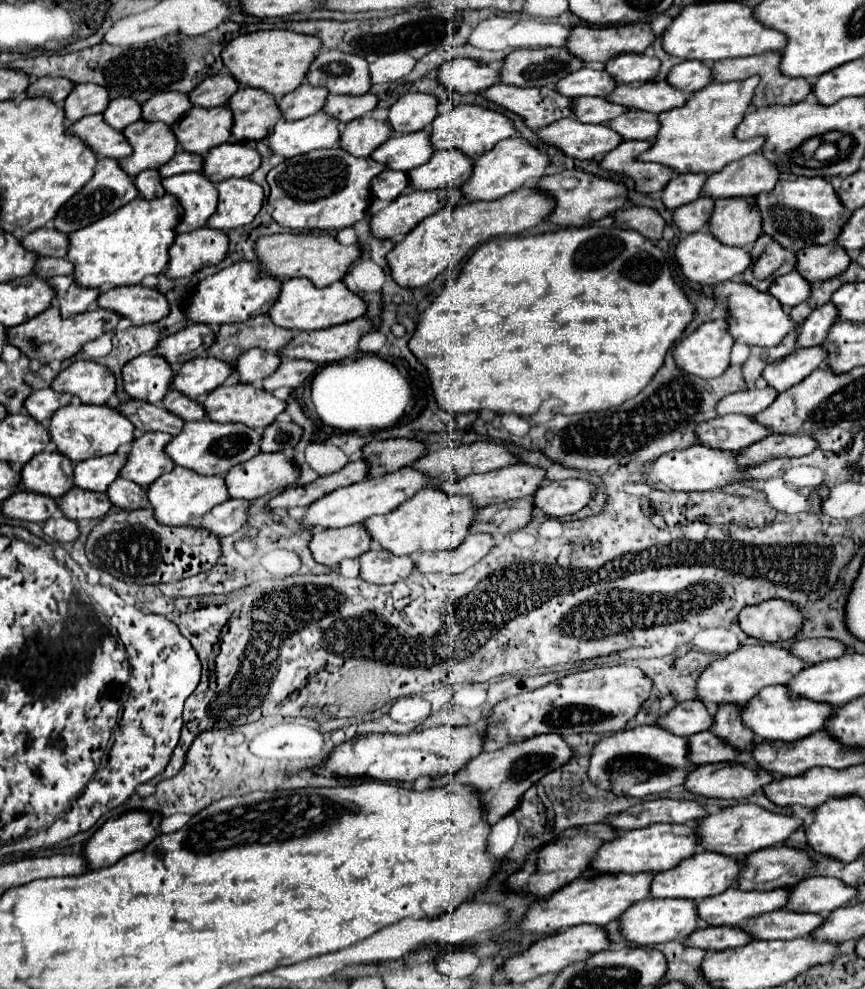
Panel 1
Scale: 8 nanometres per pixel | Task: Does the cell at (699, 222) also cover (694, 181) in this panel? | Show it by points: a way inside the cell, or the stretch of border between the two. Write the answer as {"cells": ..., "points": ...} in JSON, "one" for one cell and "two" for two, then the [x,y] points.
{"cells":"two","points":[[673,211],[679,208],[679,206],[684,206],[689,204],[689,202],[693,202],[693,200],[697,200],[702,195]]}

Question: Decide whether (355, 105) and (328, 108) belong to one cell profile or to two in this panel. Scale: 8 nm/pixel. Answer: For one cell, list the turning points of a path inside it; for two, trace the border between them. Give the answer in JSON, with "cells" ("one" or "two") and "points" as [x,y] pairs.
{"cells":"one","points":[[354,104]]}

